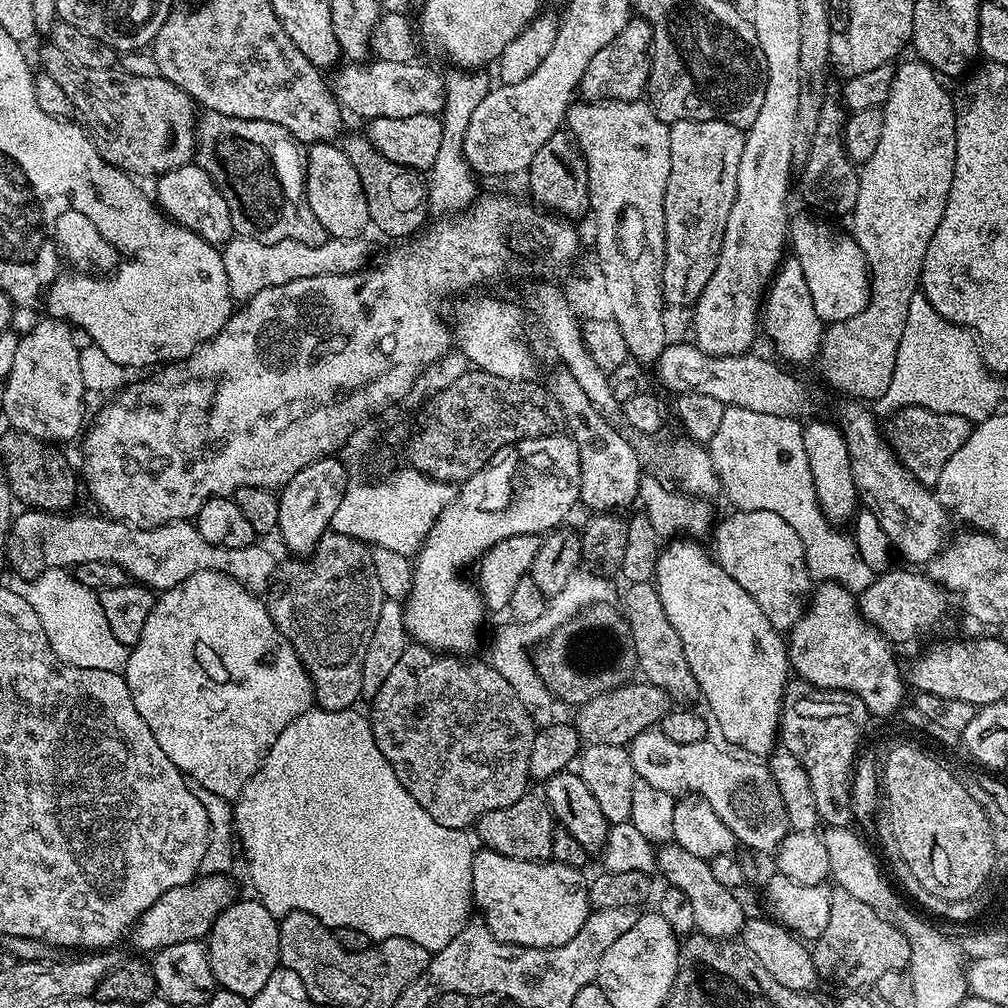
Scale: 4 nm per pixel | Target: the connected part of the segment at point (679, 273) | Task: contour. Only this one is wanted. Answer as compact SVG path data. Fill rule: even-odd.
M679 120L668 129L670 134L670 178L666 182L664 199L664 269L662 286L669 305L691 305L706 290L710 274L714 274L720 258L720 247L726 230L726 218L730 218L730 206L734 206L738 162L742 162L745 133L725 120Z

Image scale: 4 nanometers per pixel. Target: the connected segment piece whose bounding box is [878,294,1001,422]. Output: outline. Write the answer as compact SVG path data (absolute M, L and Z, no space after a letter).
M917 294L908 304L894 378L890 378L890 386L880 395L878 407L887 414L901 408L928 408L931 412L958 414L979 422L1001 407L1000 384L996 380L999 379L988 371L980 357L977 337L964 325L942 318L924 295Z

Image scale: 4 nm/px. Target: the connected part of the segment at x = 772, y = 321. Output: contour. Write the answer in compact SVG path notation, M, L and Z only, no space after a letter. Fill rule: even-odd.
M785 255L762 301L763 335L765 332L772 339L777 352L775 355L785 365L808 364L811 360L813 363L820 354L820 340L816 337L818 321L818 310L814 310L810 289L806 286L806 277L802 275L802 262L798 262L796 256Z

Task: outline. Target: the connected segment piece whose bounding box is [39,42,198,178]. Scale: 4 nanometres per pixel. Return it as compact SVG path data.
M50 42L40 52L39 67L66 90L66 98L70 98L75 115L81 116L83 127L94 137L101 158L115 168L136 178L147 172L159 178L163 172L193 163L198 105L186 90L174 86L165 76L136 77L115 67L78 66Z

